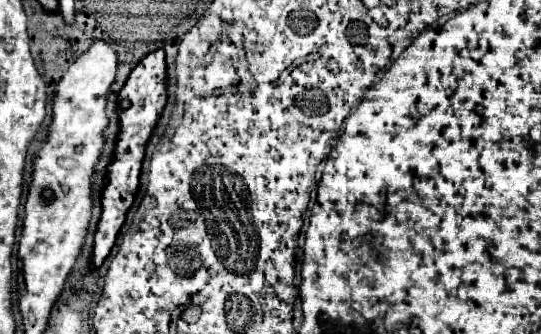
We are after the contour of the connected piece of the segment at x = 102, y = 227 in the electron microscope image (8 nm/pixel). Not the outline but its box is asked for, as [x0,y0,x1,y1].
[93,49,167,267]

